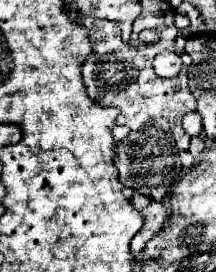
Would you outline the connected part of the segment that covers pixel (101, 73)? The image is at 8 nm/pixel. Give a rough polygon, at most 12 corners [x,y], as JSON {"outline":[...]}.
{"outline":[[86,17],[88,97],[118,107],[132,131],[170,123],[188,151],[182,117],[196,109],[186,65],[158,77],[116,23]]}

